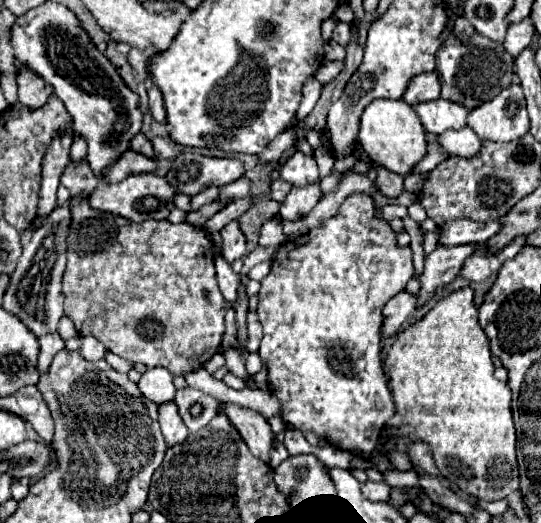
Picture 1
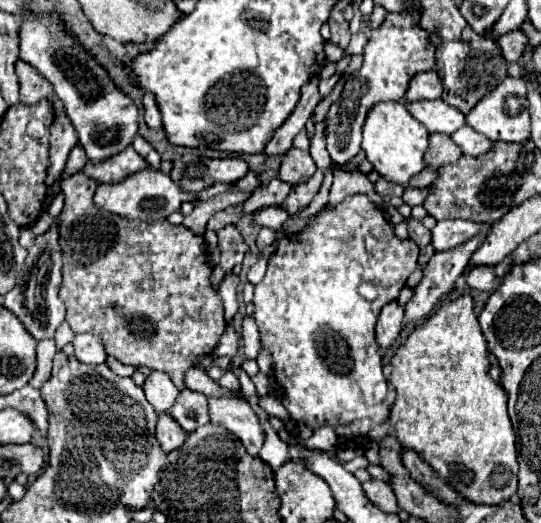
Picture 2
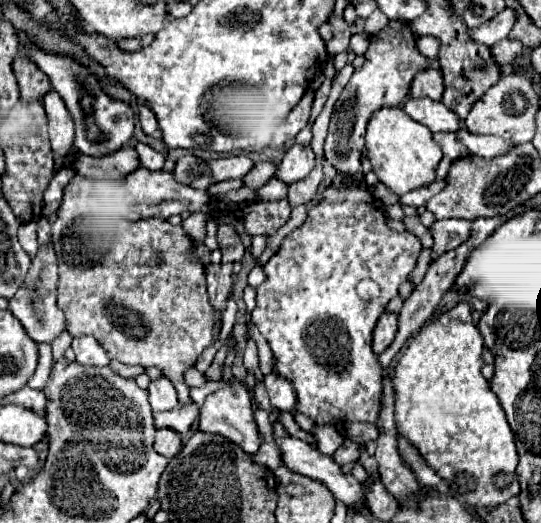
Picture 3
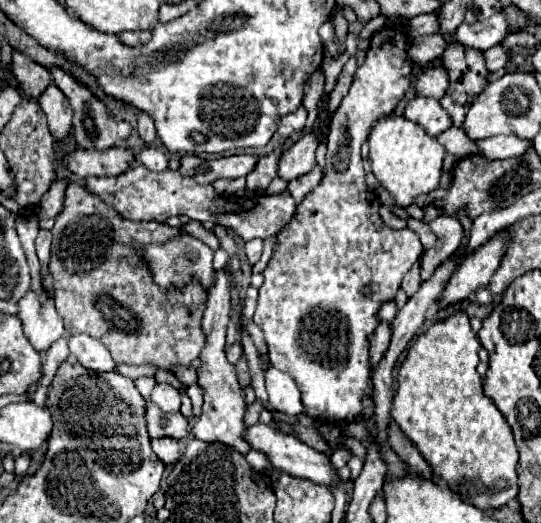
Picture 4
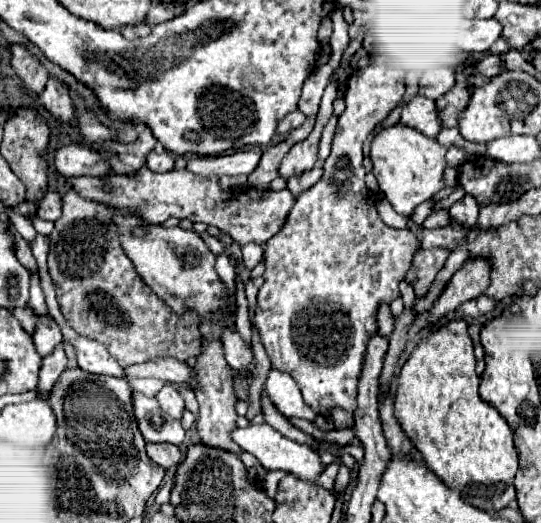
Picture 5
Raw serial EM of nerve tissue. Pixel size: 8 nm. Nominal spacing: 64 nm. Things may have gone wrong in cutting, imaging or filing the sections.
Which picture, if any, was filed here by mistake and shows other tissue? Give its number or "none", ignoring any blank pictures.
none

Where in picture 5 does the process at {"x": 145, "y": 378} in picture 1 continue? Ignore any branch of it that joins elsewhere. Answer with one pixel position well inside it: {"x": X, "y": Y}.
{"x": 169, "y": 398}

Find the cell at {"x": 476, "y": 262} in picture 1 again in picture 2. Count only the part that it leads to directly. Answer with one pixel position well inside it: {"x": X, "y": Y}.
{"x": 479, "y": 278}

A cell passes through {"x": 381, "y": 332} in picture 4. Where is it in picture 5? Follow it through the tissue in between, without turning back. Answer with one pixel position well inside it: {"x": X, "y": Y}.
{"x": 357, "y": 521}

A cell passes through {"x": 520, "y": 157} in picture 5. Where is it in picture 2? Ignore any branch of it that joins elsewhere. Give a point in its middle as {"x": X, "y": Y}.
{"x": 471, "y": 143}

